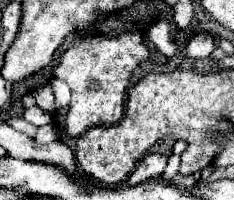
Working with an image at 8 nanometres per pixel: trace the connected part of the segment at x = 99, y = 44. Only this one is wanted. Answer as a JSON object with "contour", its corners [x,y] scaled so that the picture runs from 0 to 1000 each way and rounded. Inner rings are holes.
{"contour":[[[521,165],[496,195],[444,185],[376,185],[299,225],[291,255],[256,285],[248,335],[231,345],[231,385],[265,395],[308,445],[299,555],[282,585],[282,665],[308,685],[342,685],[402,625],[479,625],[530,565],[530,465],[556,405],[556,365],[632,295],[632,245],[607,215],[607,175]],[[410,415],[419,435],[393,445],[385,425]]]}

